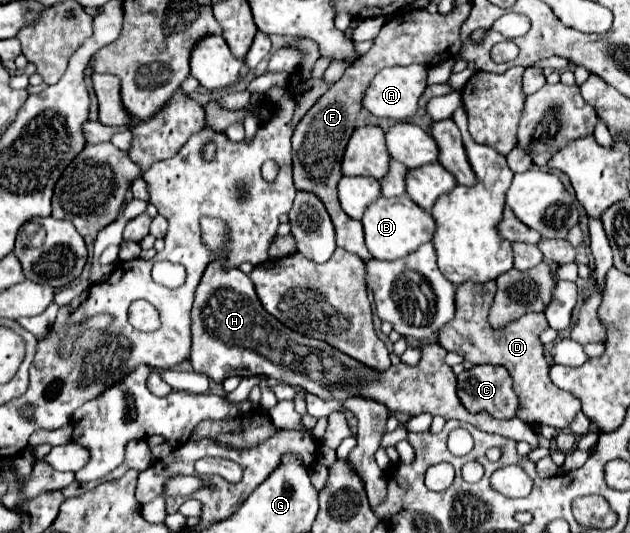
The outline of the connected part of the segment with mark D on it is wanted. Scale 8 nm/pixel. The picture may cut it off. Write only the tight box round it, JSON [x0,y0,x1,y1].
[439,281,581,429]

